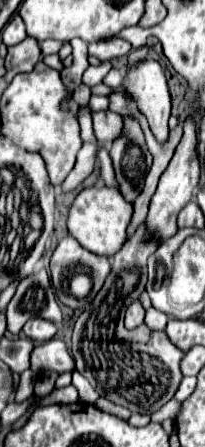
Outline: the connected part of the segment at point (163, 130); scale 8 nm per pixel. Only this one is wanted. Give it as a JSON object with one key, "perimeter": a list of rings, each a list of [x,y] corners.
{"perimeter":[[[147,59],[131,67],[119,91],[127,91],[135,99],[139,111],[147,117],[155,139],[159,143],[167,143],[171,95],[169,95],[167,79],[161,65],[153,59]]]}

